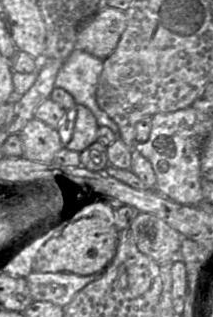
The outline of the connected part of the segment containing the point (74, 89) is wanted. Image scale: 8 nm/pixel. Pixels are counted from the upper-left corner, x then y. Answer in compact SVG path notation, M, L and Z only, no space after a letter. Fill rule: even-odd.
M74 49L59 70L54 87L66 90L76 104L91 110L99 126L110 128L118 138L118 125L98 106L95 98L103 60L80 49Z

